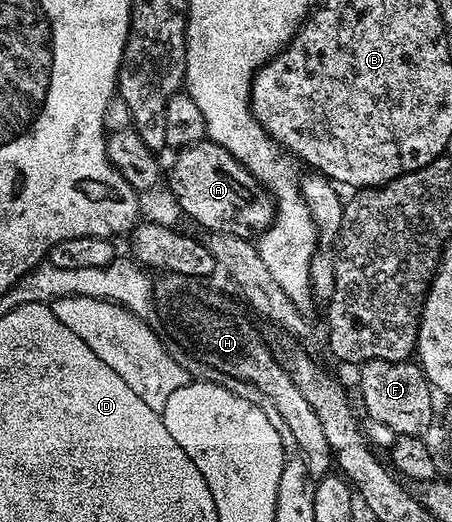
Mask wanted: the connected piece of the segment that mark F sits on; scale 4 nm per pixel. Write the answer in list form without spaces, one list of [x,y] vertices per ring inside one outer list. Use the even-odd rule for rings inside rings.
[[[370,360],[367,364],[361,365],[358,376],[358,388],[362,391],[362,404],[366,407],[366,416],[376,422],[383,423],[388,429],[394,432],[395,436],[420,436],[425,437],[426,432],[436,422],[434,416],[434,396],[430,381],[422,373],[422,365],[410,360]]]

